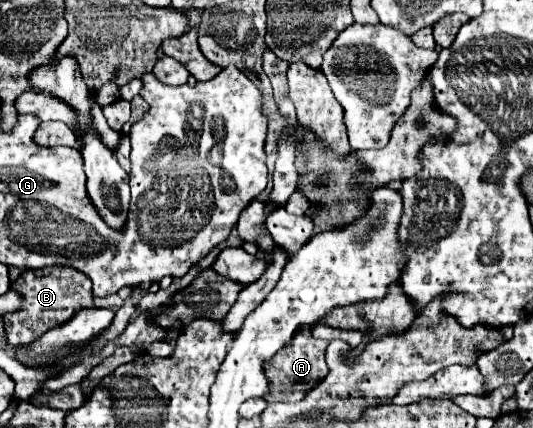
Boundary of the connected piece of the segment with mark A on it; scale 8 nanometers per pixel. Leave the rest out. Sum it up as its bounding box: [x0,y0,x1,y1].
[264,325,328,401]

